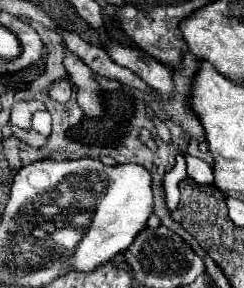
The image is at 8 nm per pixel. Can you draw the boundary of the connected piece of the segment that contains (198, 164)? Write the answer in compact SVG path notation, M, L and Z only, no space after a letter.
M185 155L187 159L187 175L197 181L197 183L213 183L213 169L211 165L207 165L203 159L197 159L197 157L189 157Z

